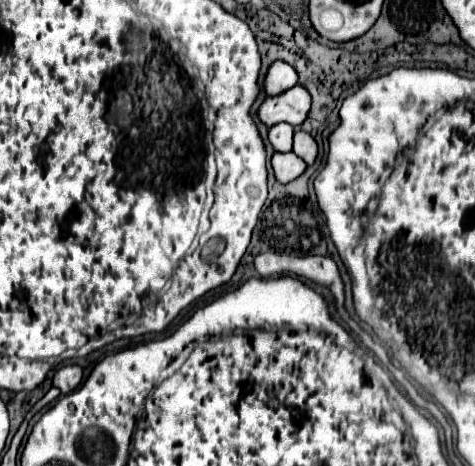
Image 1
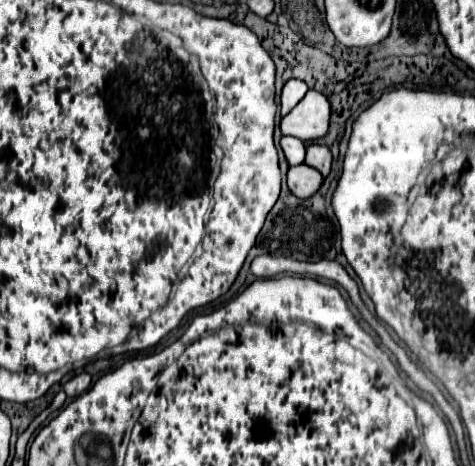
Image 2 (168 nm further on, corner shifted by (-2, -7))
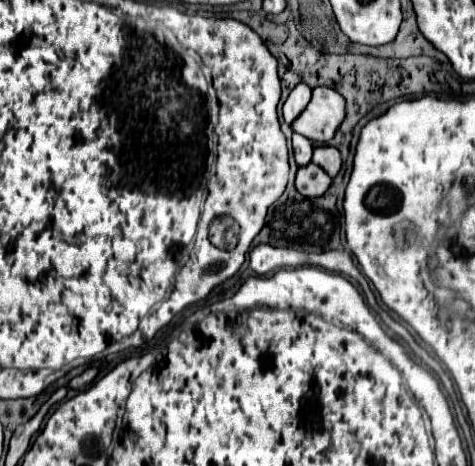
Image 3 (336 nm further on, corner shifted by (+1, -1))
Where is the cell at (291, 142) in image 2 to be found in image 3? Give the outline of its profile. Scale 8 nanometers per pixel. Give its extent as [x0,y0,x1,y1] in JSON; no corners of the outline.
[293,133,313,167]

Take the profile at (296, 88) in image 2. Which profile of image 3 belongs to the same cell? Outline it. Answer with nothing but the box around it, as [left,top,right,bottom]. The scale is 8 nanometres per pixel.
[283,83,311,125]

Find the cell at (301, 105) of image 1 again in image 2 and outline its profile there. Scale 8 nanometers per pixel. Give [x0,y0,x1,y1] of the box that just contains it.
[280,91,330,141]

